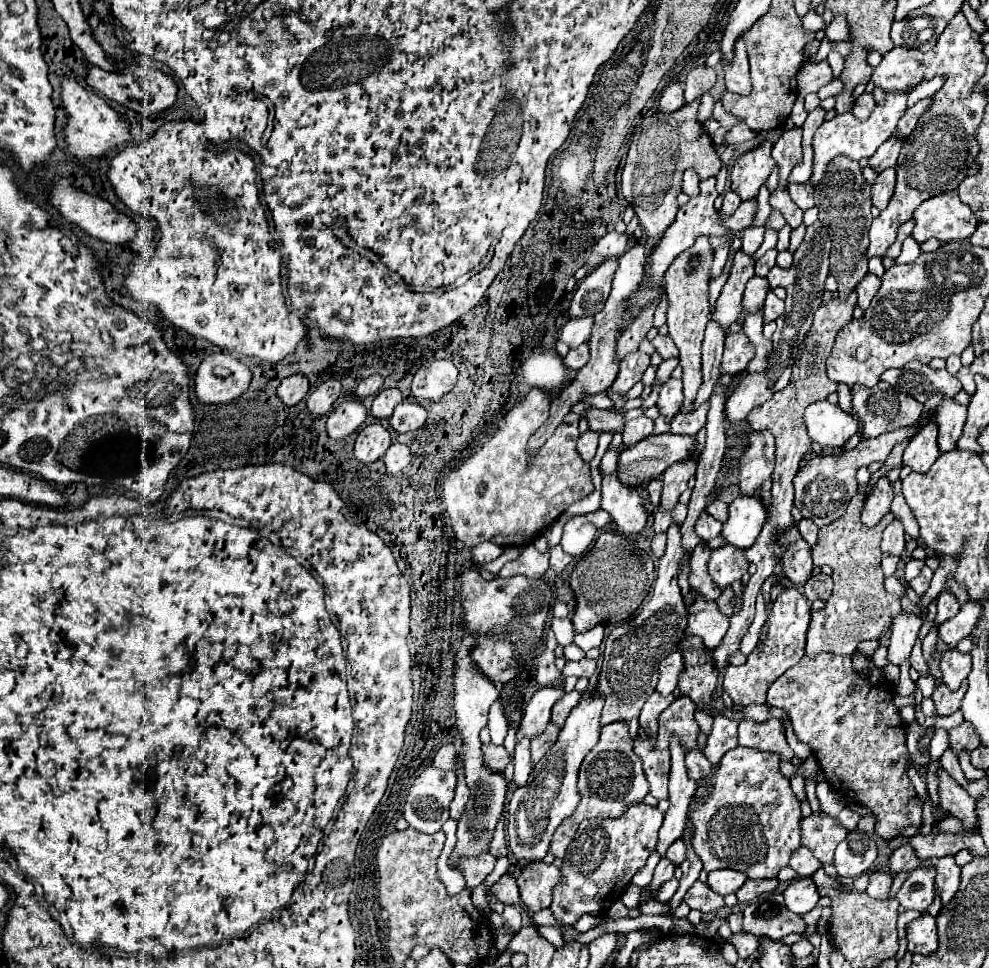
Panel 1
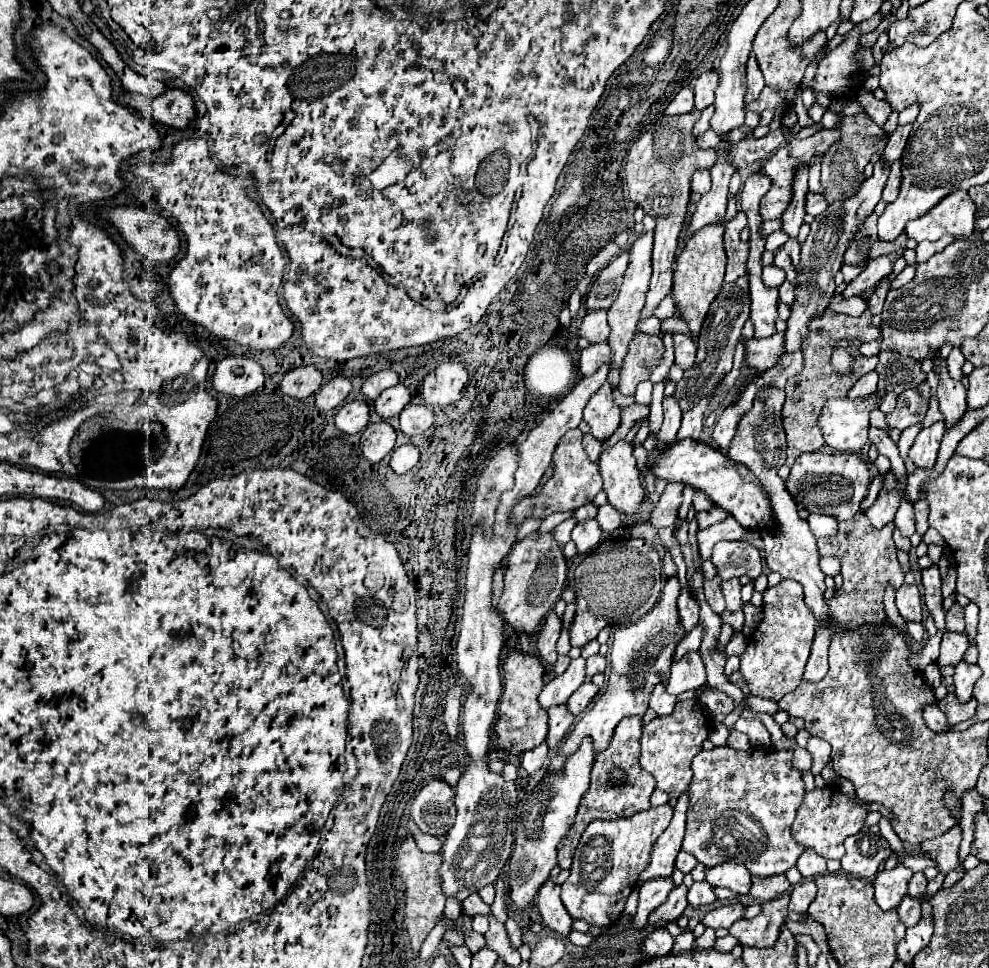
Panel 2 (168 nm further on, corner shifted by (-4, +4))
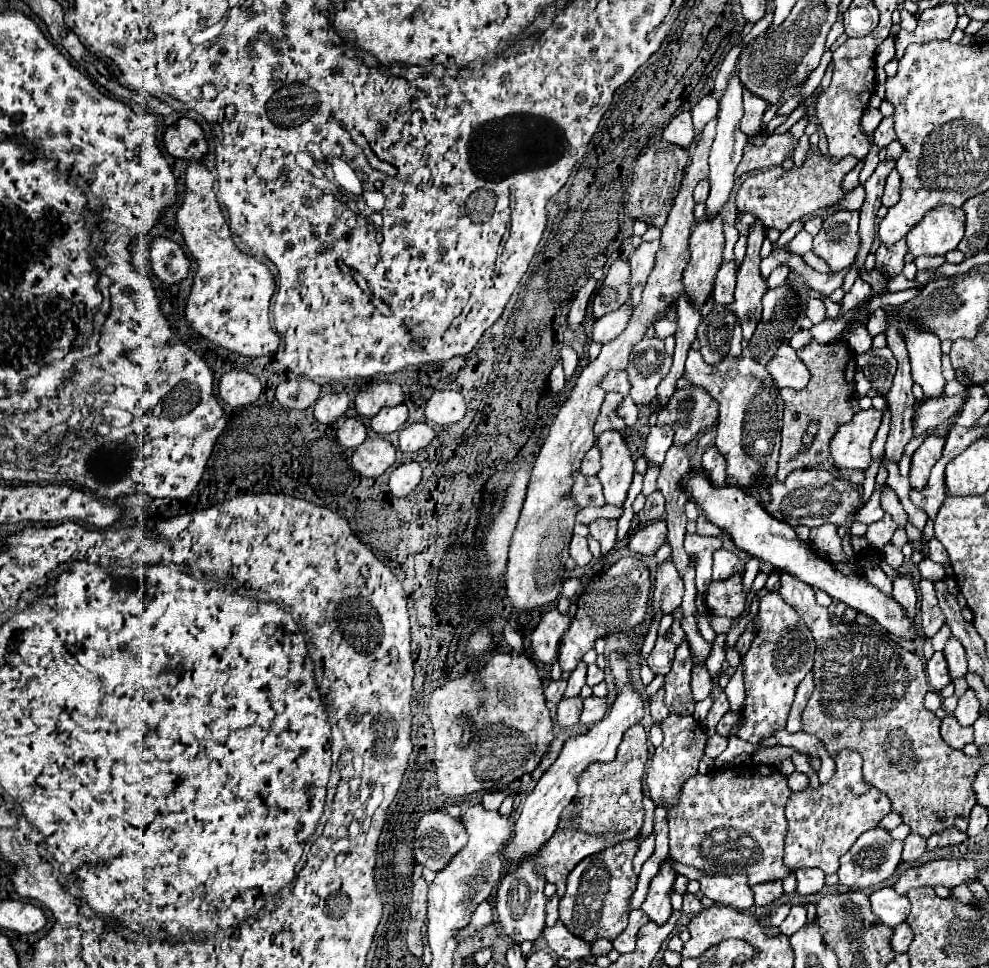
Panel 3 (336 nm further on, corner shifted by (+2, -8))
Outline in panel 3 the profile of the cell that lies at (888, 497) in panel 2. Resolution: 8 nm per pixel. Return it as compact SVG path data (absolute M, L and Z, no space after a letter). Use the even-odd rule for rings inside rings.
M884 515L878 523L868 525L866 539L868 539L868 543L870 543L872 549L880 551L886 543L890 543L890 539L892 539L892 535L894 535L896 529L898 529L898 525L894 523L894 519L888 517L888 515Z

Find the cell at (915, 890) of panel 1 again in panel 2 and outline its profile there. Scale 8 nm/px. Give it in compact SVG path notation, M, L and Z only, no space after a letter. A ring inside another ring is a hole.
M906 895L898 907L898 915L906 927L912 927L920 919L920 901L916 897Z

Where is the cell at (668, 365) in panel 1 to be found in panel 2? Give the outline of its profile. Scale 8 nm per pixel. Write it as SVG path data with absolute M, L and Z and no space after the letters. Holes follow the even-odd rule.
M664 381L654 385L652 403L650 403L650 431L656 433L662 425L662 399L664 399Z

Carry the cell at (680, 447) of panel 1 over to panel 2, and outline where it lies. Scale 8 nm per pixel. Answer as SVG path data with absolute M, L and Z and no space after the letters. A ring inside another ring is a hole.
M682 439L664 449L656 447L648 457L648 471L652 471L656 477L662 477L666 481L680 481L704 491L718 507L728 511L746 529L756 531L760 527L772 525L770 503L758 479L744 465L726 459L718 449L712 449L702 441Z

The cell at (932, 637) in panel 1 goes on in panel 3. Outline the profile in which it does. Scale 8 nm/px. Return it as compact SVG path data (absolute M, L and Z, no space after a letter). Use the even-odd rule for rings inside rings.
M928 579L920 581L920 617L922 617L922 627L926 637L934 637L938 629L944 625L944 613L938 607L934 585Z

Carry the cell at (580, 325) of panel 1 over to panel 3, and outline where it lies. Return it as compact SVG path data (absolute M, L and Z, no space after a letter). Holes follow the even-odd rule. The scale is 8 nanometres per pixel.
M622 305L620 309L596 319L594 329L592 329L592 341L608 343L616 335L620 335L632 317L632 309L634 309L634 305Z

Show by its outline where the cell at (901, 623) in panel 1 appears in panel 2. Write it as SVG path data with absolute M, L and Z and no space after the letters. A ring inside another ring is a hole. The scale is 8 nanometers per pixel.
M902 585L896 593L896 607L906 621L922 621L922 601L916 585Z

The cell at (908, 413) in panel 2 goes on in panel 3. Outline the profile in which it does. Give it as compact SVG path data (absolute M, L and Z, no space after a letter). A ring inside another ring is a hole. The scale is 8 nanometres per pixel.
M962 391L954 397L940 397L940 399L928 399L916 403L916 415L912 419L914 435L922 435L924 431L938 427L940 423L956 417L966 399L968 399L968 391Z

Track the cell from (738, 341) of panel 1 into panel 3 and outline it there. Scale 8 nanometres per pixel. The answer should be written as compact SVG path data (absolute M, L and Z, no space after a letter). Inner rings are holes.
M782 343L778 347L778 353L766 365L766 369L770 371L778 387L804 389L804 385L808 385L808 367L800 361L796 351L788 343Z

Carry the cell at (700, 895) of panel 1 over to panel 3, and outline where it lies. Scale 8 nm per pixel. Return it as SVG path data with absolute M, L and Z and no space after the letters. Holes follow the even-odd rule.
M690 893L684 895L684 907L682 907L684 913L696 915L696 913L700 913L702 909L704 909L704 907L702 907L702 903L700 903L700 899L698 899L696 895L690 895Z

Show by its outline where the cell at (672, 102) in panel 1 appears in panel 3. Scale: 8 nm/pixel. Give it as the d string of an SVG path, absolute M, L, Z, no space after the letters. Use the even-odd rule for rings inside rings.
M688 111L678 113L670 121L670 125L664 129L664 135L662 135L664 141L680 145L682 149L688 149L690 143L694 141L694 137L696 137L696 133L694 133L694 127L692 127L692 115Z

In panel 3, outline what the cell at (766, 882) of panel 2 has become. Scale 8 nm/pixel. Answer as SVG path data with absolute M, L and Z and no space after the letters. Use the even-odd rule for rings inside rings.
M768 881L768 883L760 883L756 887L752 887L754 897L756 897L756 905L770 905L772 901L782 897L782 881Z

